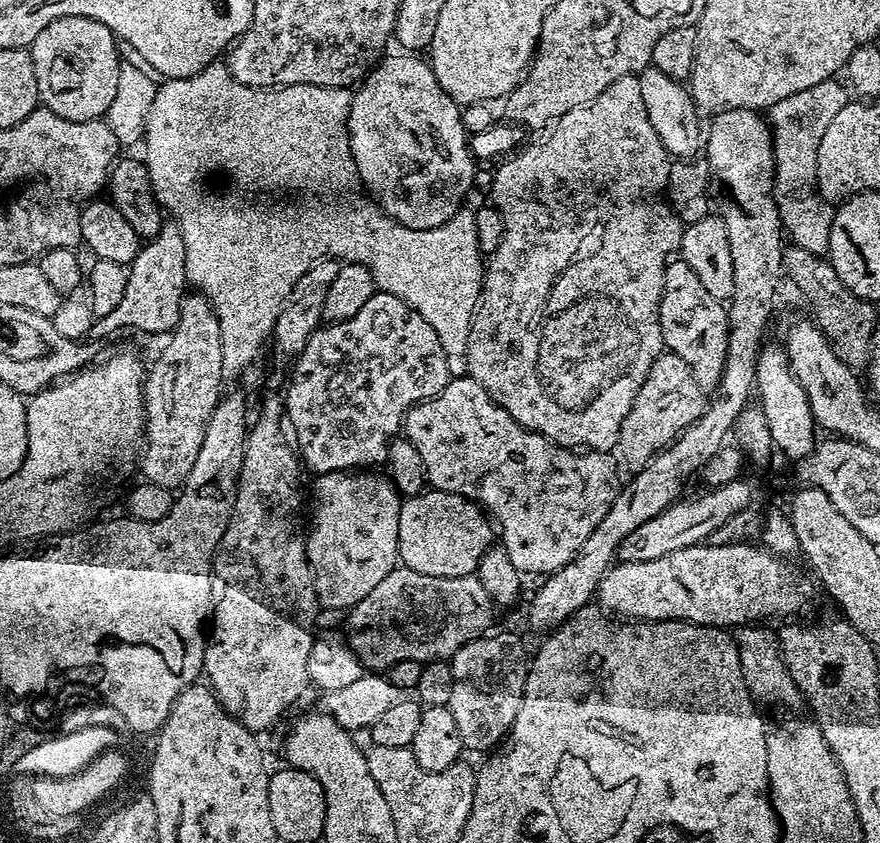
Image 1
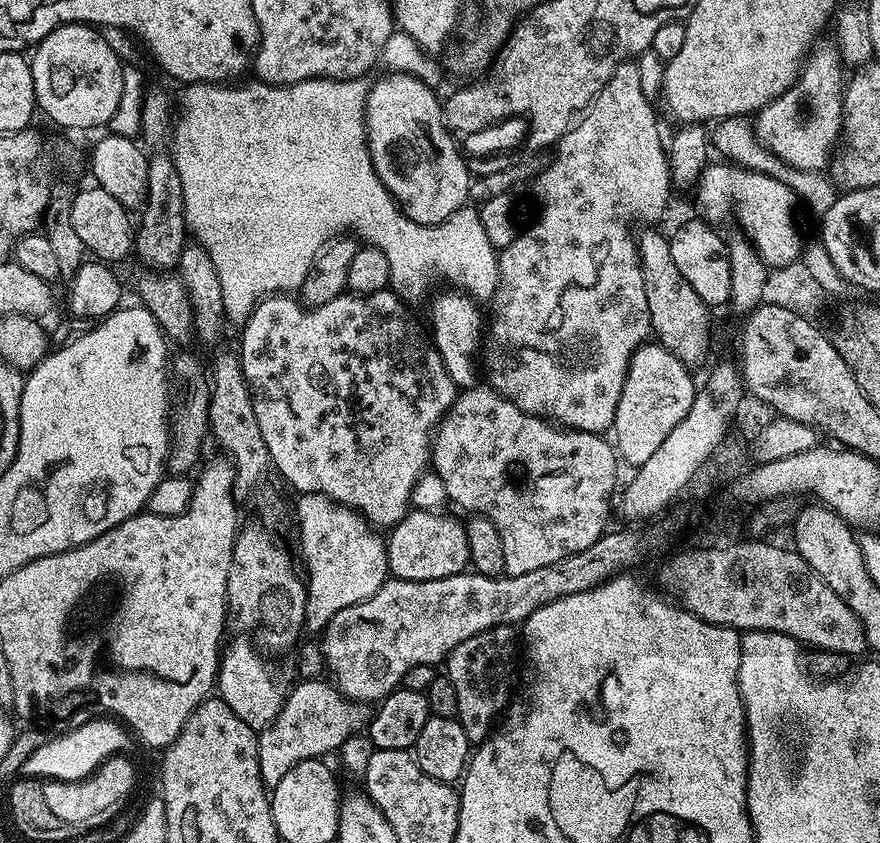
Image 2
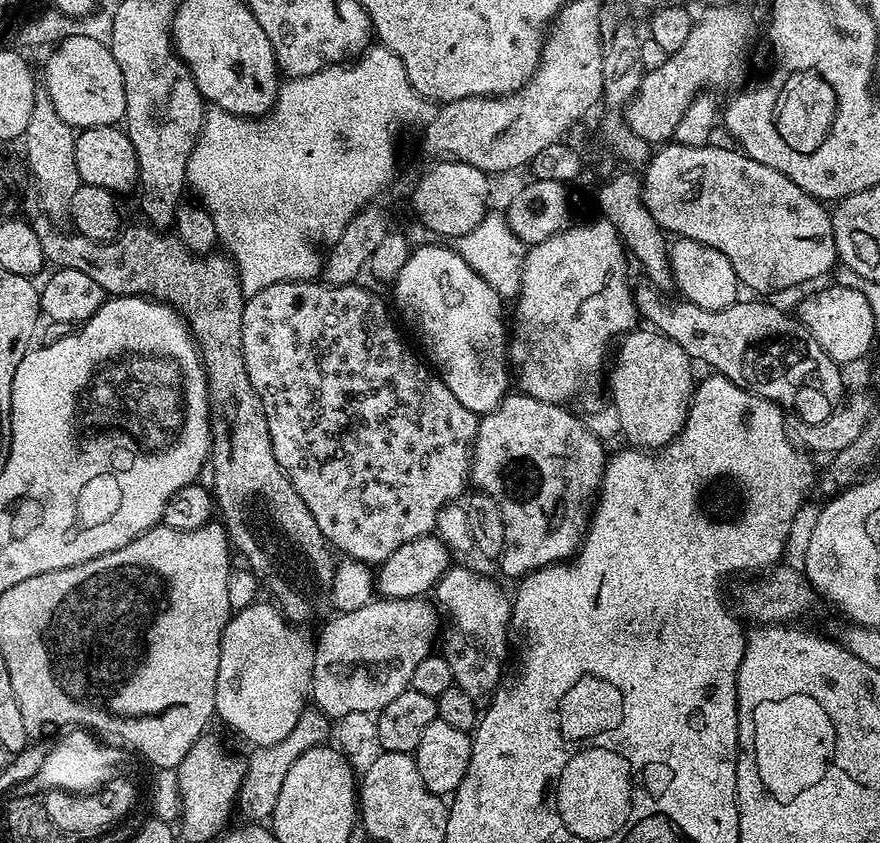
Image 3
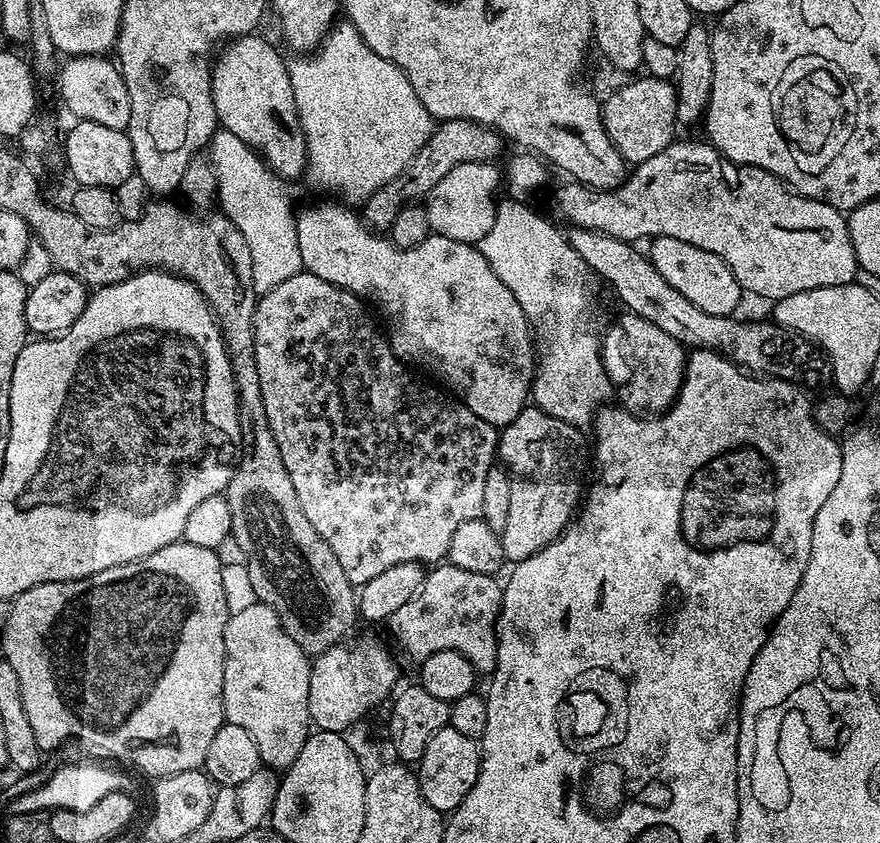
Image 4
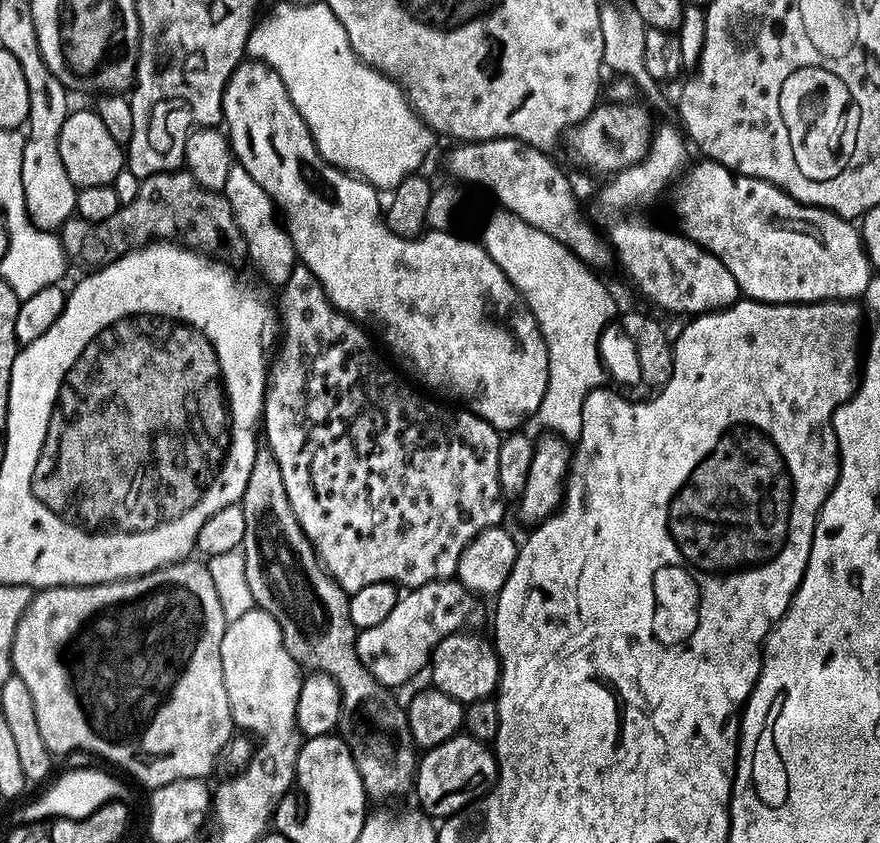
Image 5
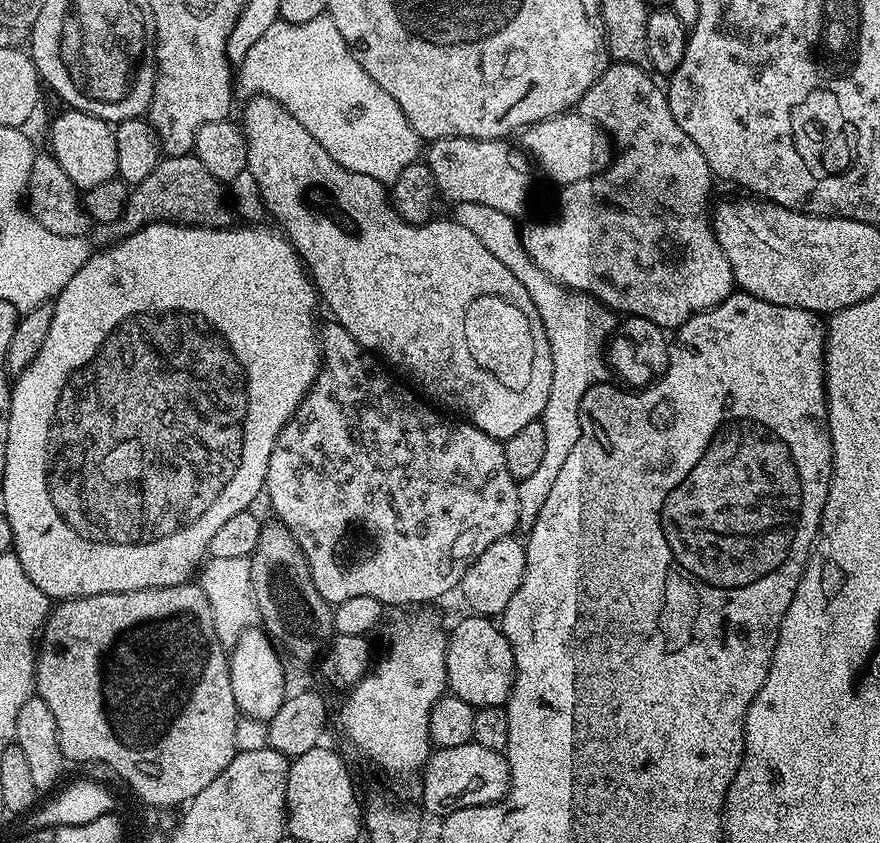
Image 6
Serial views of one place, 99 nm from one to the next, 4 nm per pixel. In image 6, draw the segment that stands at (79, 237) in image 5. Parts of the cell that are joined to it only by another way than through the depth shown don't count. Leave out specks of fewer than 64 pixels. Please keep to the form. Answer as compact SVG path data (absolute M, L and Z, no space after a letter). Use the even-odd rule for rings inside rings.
M170 156L161 159L156 169L128 193L124 213L109 224L96 224L90 240L96 246L111 246L131 232L148 224L186 224L194 228L227 228L233 223L234 212L225 185L195 156Z

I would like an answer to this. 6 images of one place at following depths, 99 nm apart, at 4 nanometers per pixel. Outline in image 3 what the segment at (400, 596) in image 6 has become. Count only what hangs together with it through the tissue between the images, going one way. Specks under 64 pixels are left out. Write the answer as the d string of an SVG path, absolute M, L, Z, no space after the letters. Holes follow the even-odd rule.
M287 280L274 286L266 286L266 290L258 290L258 294L247 297L242 310L242 354L246 362L246 372L250 374L250 382L262 402L262 410L266 414L266 426L270 430L270 442L273 443L274 456L278 466L290 478L294 490L306 502L306 506L314 514L320 532L337 553L349 560L359 560L361 564L379 566L406 542L419 536L429 535L435 529L436 515L449 502L459 501L465 495L466 457L470 445L476 439L477 421L427 363L416 357L416 352L404 341L402 333L396 329L388 308L372 292L360 288L359 283L325 286L320 282L306 280Z

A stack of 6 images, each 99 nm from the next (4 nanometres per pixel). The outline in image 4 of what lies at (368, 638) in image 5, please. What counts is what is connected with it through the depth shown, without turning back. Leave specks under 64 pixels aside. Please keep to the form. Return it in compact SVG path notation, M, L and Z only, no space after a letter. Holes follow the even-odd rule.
M441 562L429 567L424 573L424 580L418 586L414 598L410 598L400 609L394 610L386 621L386 628L392 635L391 643L400 647L399 655L413 660L413 665L420 665L430 654L438 654L438 650L458 650L473 666L481 677L491 677L496 668L496 620L500 617L500 607L504 597L501 581L495 575L474 574L474 570L462 570L462 566L454 566Z

